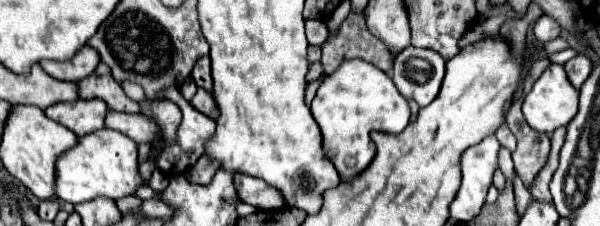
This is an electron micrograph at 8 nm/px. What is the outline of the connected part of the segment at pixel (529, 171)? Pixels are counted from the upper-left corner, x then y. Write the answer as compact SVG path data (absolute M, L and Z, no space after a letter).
M514 98L512 108L506 116L506 122L508 122L508 128L512 130L512 134L518 140L518 148L516 148L516 152L512 152L514 168L520 174L522 182L526 186L530 186L534 176L544 168L544 164L548 160L550 138L542 132L532 130L526 124L526 120L520 112L520 104L522 104L522 98Z

